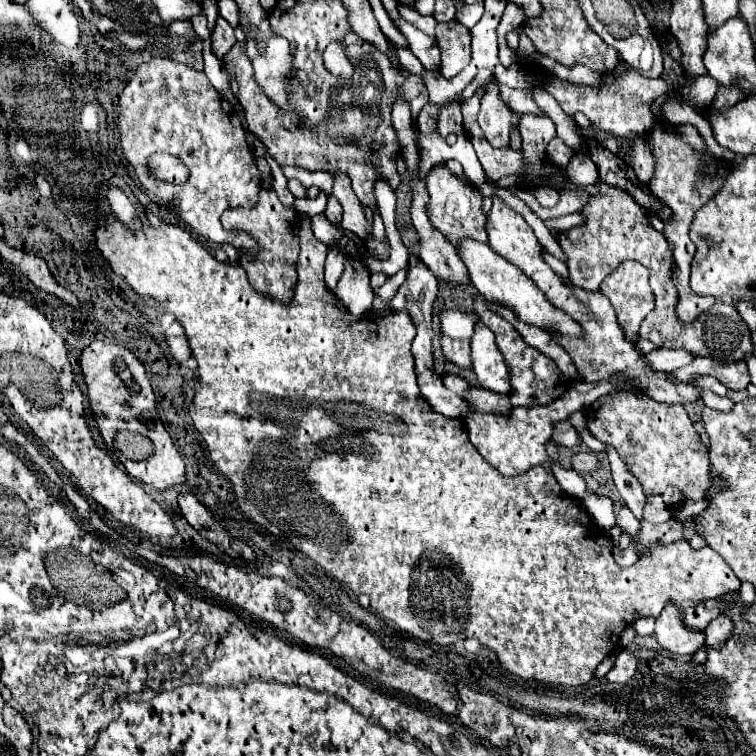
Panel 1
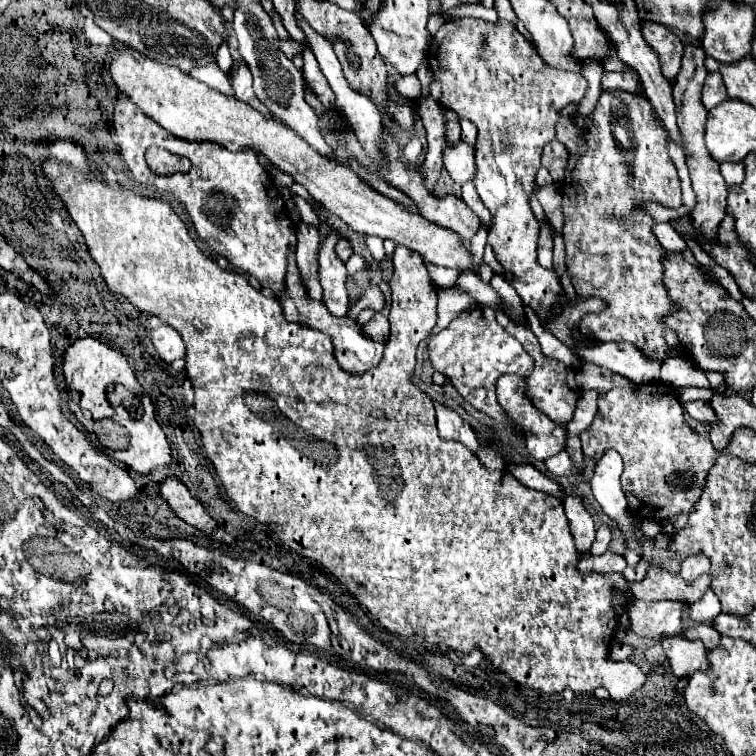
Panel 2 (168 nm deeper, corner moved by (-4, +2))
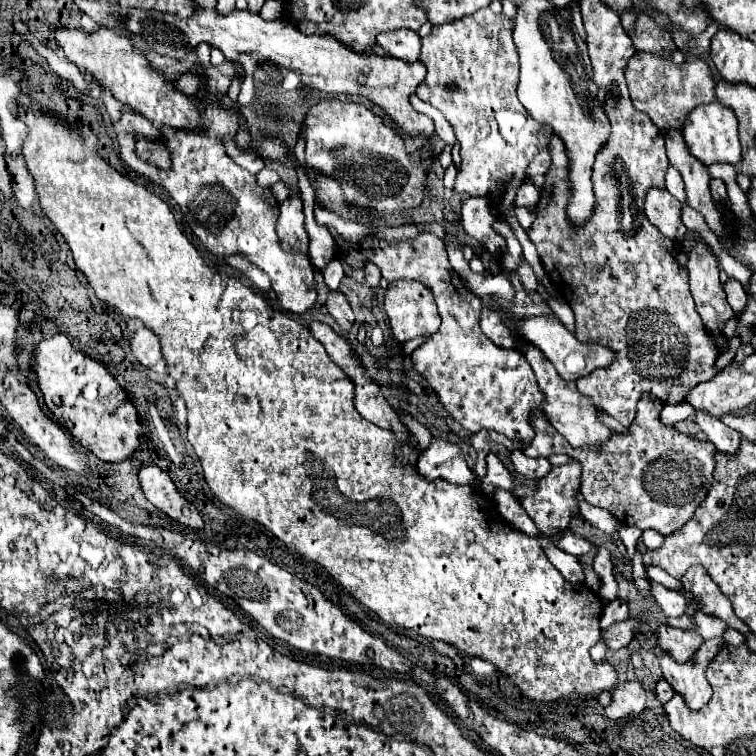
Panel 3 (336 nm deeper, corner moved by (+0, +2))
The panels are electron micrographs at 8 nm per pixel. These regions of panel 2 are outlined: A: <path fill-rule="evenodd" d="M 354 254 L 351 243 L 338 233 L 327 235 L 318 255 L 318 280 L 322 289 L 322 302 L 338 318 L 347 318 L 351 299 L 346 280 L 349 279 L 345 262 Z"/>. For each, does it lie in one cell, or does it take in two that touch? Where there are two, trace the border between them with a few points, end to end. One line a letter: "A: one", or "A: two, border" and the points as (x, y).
A: two, border (340, 238), (334, 244), (334, 252), (344, 262)

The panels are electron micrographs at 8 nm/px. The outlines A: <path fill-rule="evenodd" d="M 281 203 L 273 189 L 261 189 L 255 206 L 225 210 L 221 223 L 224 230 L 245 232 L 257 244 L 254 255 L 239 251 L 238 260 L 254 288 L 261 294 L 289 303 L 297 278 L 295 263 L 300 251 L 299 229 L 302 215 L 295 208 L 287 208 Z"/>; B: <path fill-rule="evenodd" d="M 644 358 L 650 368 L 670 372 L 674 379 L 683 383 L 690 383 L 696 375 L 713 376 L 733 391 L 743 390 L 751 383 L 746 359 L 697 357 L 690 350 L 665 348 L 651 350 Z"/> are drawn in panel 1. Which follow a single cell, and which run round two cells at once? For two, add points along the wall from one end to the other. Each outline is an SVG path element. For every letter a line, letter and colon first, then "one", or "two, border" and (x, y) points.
A: one
B: two, border (698, 357), (689, 365), (670, 372)

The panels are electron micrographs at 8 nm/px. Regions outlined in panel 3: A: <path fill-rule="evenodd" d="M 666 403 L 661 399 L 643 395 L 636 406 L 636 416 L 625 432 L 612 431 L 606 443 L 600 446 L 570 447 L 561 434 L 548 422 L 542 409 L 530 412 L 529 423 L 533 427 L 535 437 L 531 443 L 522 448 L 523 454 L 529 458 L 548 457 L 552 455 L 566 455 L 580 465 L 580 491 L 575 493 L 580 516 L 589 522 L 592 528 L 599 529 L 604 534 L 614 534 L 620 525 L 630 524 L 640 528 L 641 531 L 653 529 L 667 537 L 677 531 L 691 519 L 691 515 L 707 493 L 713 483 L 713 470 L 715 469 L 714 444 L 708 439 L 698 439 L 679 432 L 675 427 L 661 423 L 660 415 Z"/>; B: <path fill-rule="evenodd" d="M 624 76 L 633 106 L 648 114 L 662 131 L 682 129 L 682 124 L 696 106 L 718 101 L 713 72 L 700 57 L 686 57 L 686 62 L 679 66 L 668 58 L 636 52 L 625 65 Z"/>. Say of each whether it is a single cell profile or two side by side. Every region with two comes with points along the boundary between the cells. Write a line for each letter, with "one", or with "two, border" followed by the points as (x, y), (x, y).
A: two, border (580, 491), (589, 502), (606, 509), (620, 524)
B: one

